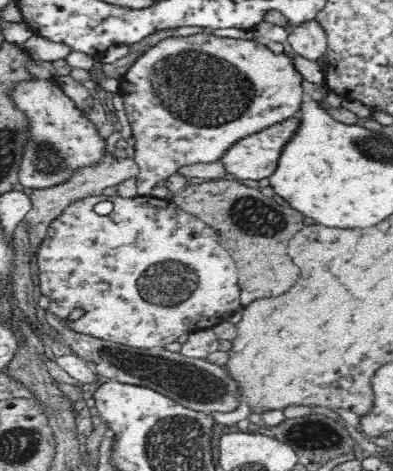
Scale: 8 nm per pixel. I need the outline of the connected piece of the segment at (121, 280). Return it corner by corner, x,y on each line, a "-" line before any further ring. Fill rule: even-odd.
101,194
70,205
49,223
36,263
38,295
49,300
48,310
73,332
131,348
151,349
175,342
183,332
219,324
241,308
235,262
221,248
218,232
195,215
180,210
170,199
-
103,200
113,203
113,212
107,216
94,212
95,204

